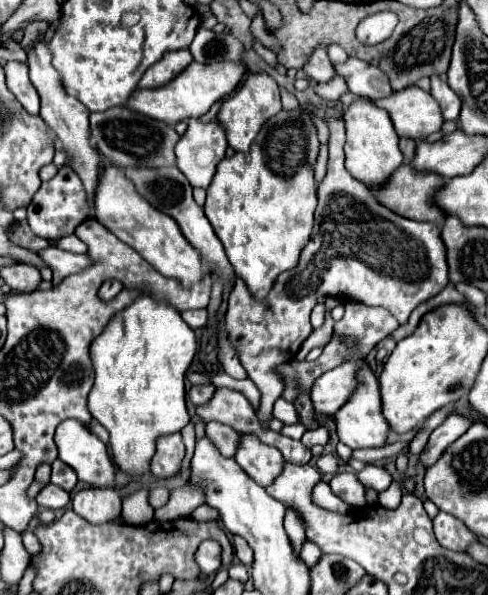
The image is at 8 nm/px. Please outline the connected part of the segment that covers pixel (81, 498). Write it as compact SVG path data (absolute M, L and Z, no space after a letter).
M82 489L72 499L72 509L94 525L116 521L122 511L122 497L116 489Z

